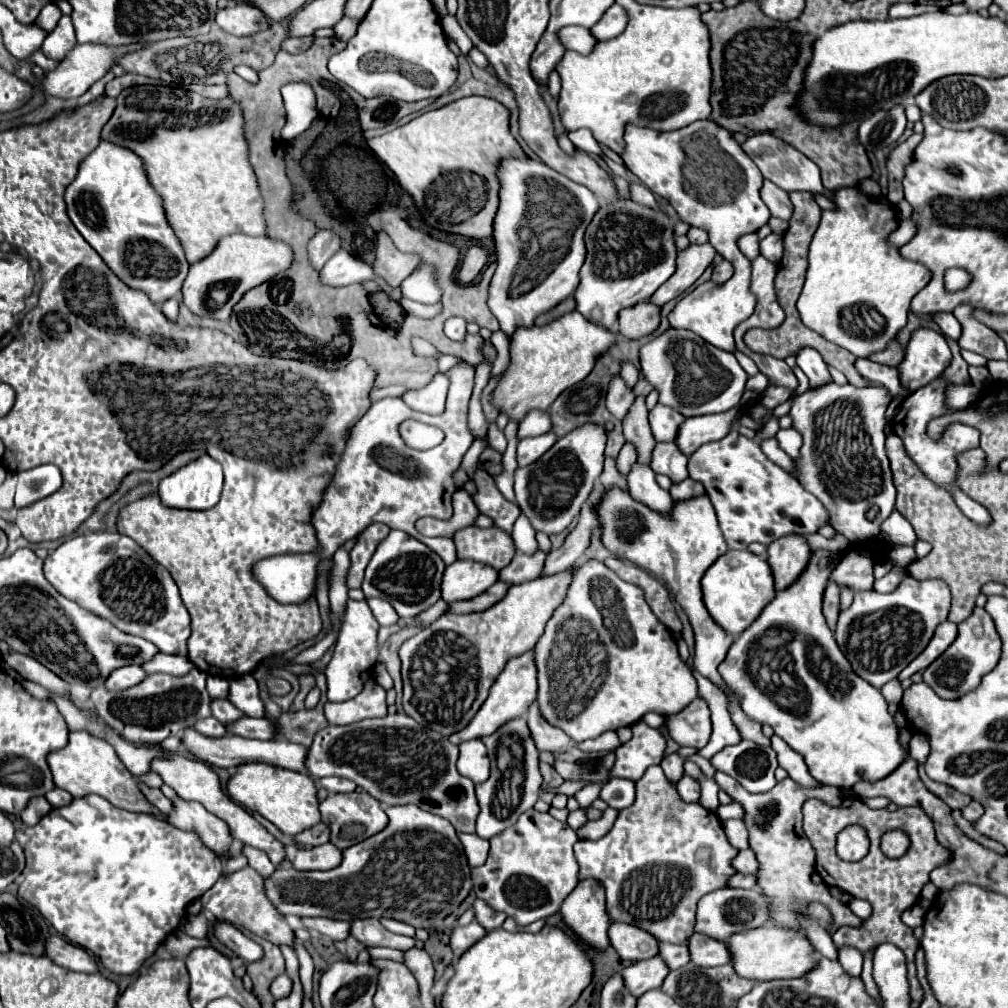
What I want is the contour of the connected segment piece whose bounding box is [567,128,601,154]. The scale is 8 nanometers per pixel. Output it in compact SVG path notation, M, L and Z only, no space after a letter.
M581 128L581 130L575 130L575 132L569 132L567 134L569 140L579 148L579 150L587 150L587 152L595 152L595 154L601 154L593 134L587 130L587 128Z

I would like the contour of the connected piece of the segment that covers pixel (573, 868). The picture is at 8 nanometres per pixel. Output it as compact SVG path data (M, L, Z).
M531 808L521 814L517 824L489 840L491 850L487 862L471 870L473 892L493 910L513 916L521 926L547 918L559 910L561 902L579 882L579 866L573 856L573 844L577 840L569 824Z

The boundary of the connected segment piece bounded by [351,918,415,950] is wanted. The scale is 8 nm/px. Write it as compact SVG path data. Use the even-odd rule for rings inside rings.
M367 918L367 920L353 920L351 922L351 936L355 936L359 942L365 946L387 946L387 948L397 948L397 950L409 950L415 946L413 938L393 934L383 928L377 918Z

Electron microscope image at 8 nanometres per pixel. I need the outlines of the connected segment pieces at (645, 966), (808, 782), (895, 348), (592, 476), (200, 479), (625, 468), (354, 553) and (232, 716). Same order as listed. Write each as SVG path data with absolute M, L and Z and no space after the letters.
M655 956L655 958L641 960L627 966L623 970L623 980L625 980L627 990L635 998L639 998L641 994L649 990L659 988L661 982L667 978L667 974L669 974L669 968L665 966L665 960L661 956Z
M775 734L771 736L771 748L777 752L777 758L779 758L779 766L787 770L787 774L799 782L801 786L807 786L807 788L813 788L813 786L819 786L811 774L807 772L807 766L801 758L801 754L797 754L793 748L789 748L781 738L777 738Z
M893 338L893 340L889 342L889 346L887 346L883 352L877 352L877 354L869 356L869 360L877 362L877 364L885 364L885 366L897 368L897 366L901 364L903 356L905 356L905 350L903 350L901 344L897 342L897 338Z
M595 424L575 428L567 436L559 438L555 446L537 462L515 470L517 504L527 514L535 530L541 530L545 534L563 532L579 514L583 502L587 500L603 470L603 450L607 440L605 434L607 432Z
M203 454L195 462L183 466L175 474L167 476L165 480L161 480L161 484L158 487L158 494L159 498L161 498L161 504L169 506L169 508L179 508L179 510L207 510L207 508L213 508L219 502L221 488L223 488L223 470L221 470L221 464L215 462L211 456Z
M625 444L625 446L621 448L617 460L615 460L615 462L617 462L617 472L619 472L621 476L627 476L629 470L631 470L631 466L635 464L635 460L637 460L637 454L635 454L633 444Z
M375 523L368 526L358 535L357 544L349 552L351 566L349 566L347 578L345 578L347 588L361 588L361 582L363 582L363 574L365 574L367 564L369 564L371 556L375 554L377 544L383 538L387 538L387 534L389 534L389 526Z
M211 700L211 712L223 724L235 722L237 718L241 718L241 710L237 710L229 700Z

